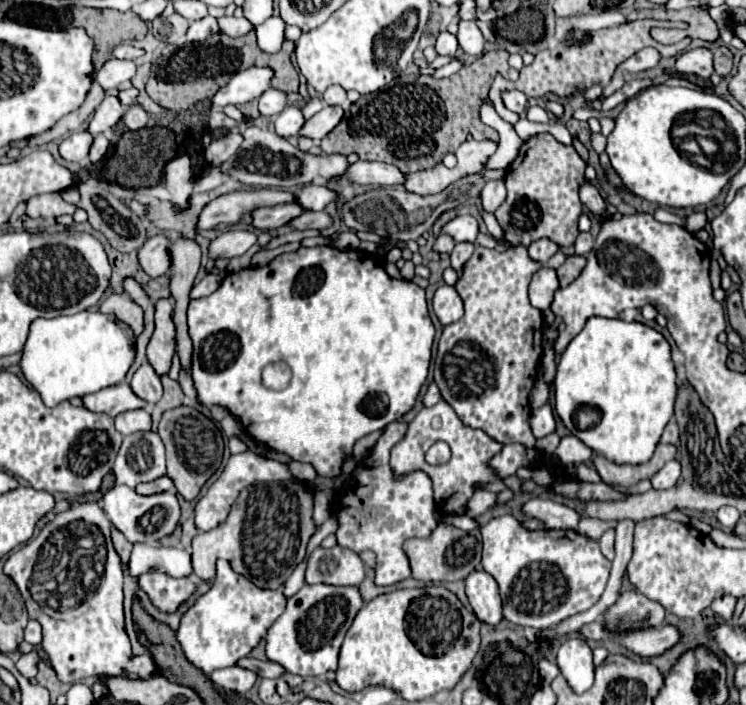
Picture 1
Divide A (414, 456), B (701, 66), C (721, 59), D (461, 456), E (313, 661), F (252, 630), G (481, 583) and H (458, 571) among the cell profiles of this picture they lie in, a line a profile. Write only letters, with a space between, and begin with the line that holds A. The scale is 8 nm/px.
A D
B
C
E
F
G
H

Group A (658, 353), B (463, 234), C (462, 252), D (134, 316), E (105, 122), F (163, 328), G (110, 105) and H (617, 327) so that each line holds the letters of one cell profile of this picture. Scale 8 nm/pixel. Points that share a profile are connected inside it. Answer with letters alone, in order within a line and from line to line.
A H
B
C
D
E G
F

